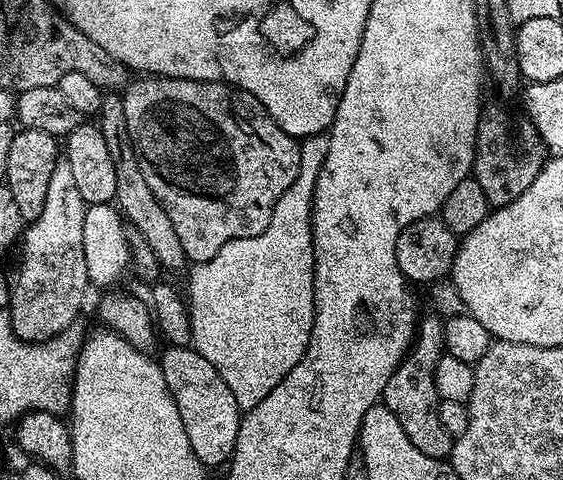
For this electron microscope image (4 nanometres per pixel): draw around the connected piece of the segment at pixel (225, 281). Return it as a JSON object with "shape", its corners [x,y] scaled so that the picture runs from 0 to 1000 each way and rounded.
{"shape":[[[579,277],[535,288],[529,306],[533,356],[519,390],[497,406],[471,481],[453,494],[398,506],[377,540],[350,546],[336,563],[334,633],[343,725],[391,773],[391,790],[405,798],[412,823],[419,823],[419,840],[433,856],[455,848],[483,806],[497,800],[512,773],[533,756],[551,719],[558,679],[558,400],[575,331],[583,331],[584,304],[586,288]]]}

